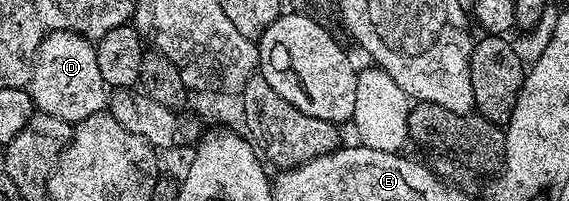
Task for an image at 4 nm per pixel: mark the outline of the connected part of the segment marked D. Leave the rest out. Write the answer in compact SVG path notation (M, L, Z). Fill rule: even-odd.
M71 30L46 33L33 62L31 93L33 105L40 113L67 120L70 124L102 113L107 106L107 87L99 76L96 45Z

